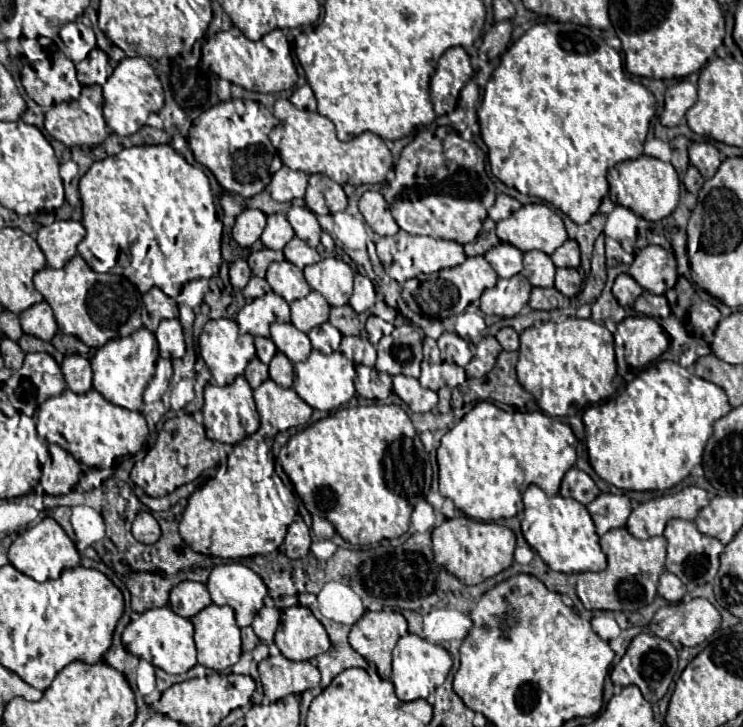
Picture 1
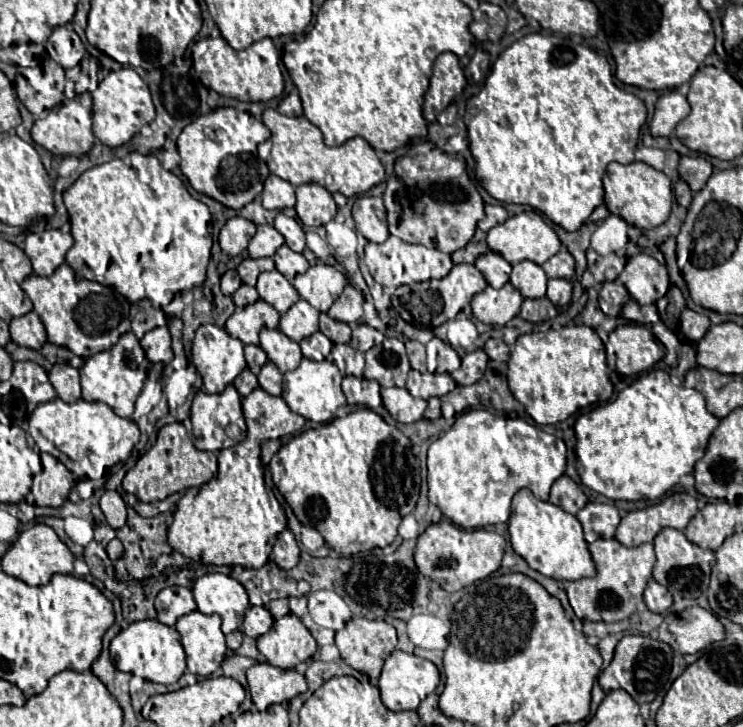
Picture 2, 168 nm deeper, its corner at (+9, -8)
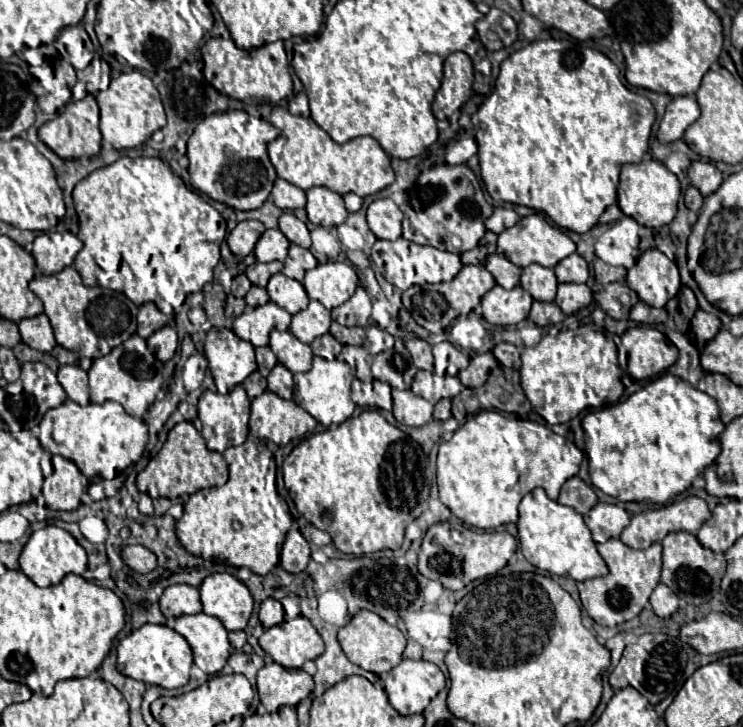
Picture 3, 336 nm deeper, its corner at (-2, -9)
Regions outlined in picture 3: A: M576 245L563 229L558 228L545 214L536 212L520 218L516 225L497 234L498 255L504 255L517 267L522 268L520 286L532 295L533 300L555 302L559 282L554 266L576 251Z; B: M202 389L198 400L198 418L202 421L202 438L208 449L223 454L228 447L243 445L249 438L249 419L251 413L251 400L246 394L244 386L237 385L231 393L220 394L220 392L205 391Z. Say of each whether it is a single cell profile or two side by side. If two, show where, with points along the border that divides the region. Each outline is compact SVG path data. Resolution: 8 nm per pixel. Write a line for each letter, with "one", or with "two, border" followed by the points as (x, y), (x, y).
A: two, border (522, 268), (532, 263), (552, 268)
B: one

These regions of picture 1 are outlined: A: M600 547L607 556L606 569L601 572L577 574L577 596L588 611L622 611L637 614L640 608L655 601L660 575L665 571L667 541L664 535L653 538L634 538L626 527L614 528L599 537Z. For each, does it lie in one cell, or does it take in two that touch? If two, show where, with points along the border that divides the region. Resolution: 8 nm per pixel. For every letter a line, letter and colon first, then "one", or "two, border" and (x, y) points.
A: one

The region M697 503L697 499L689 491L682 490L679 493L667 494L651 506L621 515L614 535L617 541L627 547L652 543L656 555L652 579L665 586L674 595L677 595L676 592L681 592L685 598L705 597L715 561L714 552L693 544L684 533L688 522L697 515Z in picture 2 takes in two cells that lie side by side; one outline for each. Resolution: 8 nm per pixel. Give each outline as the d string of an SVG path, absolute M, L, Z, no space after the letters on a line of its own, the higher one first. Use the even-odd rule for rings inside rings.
M682 490L679 493L667 494L651 506L632 510L621 515L614 537L623 546L637 547L641 544L653 543L655 536L663 528L675 528L684 531L685 527L688 526L688 522L693 519L693 516L697 515L697 503L697 499L689 491Z
M663 528L653 540L656 563L652 571L652 579L665 586L670 593L681 592L685 598L705 597L709 586L709 576L715 561L711 550L700 548L686 538L684 531L675 528Z

